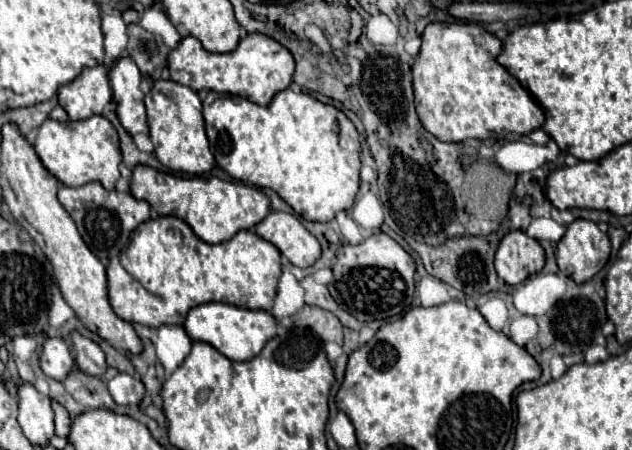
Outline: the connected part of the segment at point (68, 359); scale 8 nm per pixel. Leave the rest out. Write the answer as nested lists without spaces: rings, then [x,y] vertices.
[[[63,339],[45,341],[43,353],[41,353],[41,369],[47,377],[51,377],[55,381],[63,381],[71,373],[73,365],[75,365],[75,361]]]

